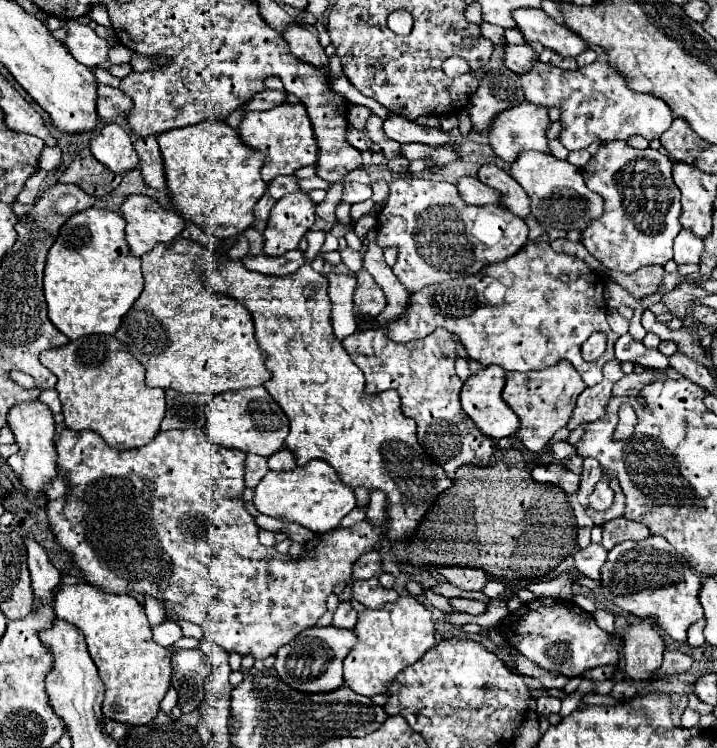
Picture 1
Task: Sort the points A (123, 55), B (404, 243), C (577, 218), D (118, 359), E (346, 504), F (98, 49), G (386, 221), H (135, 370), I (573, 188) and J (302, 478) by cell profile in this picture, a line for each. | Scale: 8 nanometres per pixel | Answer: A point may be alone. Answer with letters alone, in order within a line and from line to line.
A
B G
C I
D H
E J
F

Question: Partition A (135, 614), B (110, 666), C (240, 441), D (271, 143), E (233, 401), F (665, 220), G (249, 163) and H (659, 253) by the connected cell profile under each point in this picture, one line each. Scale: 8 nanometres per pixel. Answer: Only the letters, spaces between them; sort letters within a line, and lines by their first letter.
A B
C E
D
F H
G

